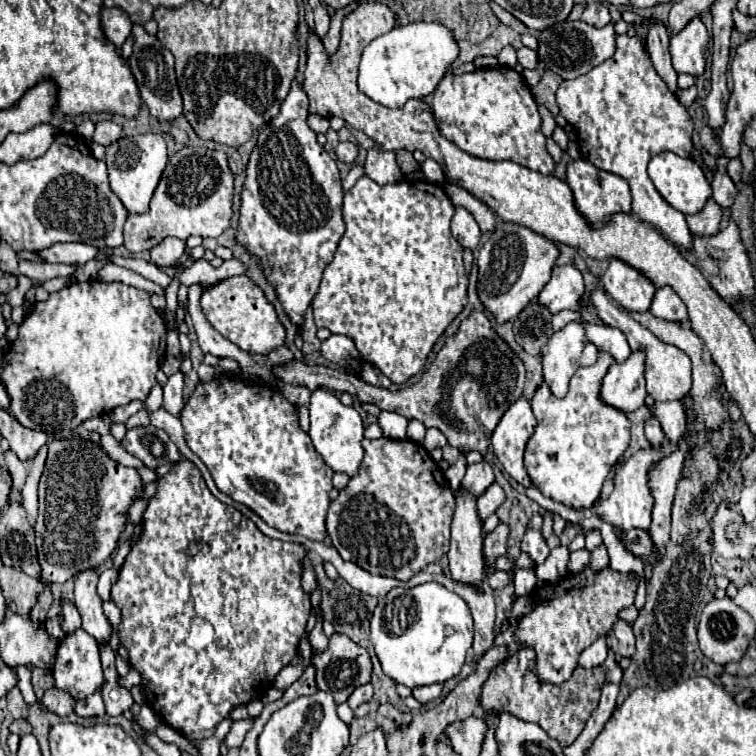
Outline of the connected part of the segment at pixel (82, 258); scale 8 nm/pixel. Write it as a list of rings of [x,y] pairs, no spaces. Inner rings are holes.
[[[59,243],[51,249],[39,251],[39,255],[49,263],[65,263],[65,265],[85,265],[99,253],[97,247],[85,243]]]

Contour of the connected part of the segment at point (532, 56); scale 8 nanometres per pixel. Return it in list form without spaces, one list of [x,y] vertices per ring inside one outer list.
[[[521,47],[517,49],[517,61],[523,69],[537,69],[537,53],[533,49],[527,49],[527,47]]]

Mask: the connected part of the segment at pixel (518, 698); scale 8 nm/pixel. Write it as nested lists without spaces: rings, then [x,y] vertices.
[[[517,649],[505,663],[497,665],[481,689],[481,707],[487,717],[499,713],[511,713],[521,721],[537,723],[551,739],[559,741],[559,745],[569,747],[579,733],[583,731],[589,715],[597,709],[601,687],[605,683],[605,671],[601,667],[583,669],[577,667],[569,681],[563,685],[547,685],[539,683],[533,675],[535,653],[529,649]]]

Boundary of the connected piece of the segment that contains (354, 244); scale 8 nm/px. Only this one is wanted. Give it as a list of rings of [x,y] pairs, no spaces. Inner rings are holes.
[[[357,179],[353,189],[345,193],[343,219],[347,229],[313,299],[315,323],[353,339],[361,359],[377,365],[397,385],[423,369],[435,341],[467,303],[463,247],[455,241],[449,227],[453,215],[455,205],[447,193],[427,181],[379,185],[373,179]]]

